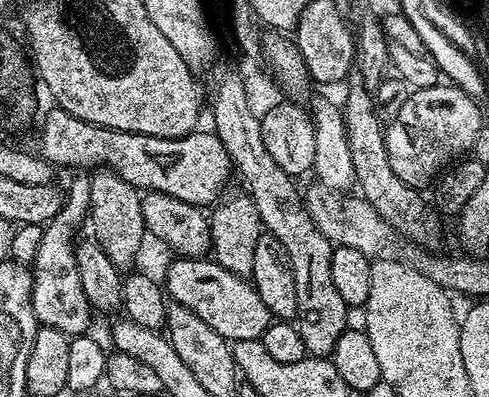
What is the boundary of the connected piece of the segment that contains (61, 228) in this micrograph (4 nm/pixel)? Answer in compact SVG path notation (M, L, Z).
M74 183L68 187L68 198L61 209L45 224L40 237L40 249L32 264L32 309L41 326L60 329L60 333L77 337L87 334L90 327L92 306L80 285L80 269L76 265L76 238L74 234L85 224L90 210L89 186Z

